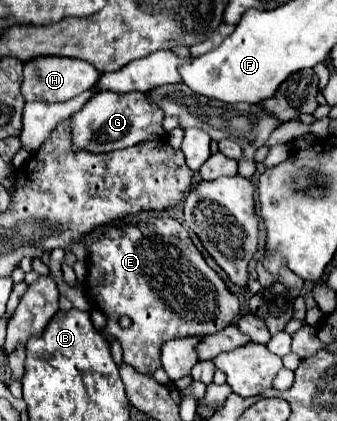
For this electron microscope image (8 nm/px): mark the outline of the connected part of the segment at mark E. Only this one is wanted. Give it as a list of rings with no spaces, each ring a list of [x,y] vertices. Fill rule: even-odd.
[[[159,217],[149,219],[147,227],[155,229],[155,233],[143,233],[141,225],[135,225],[109,229],[95,241],[85,289],[93,307],[101,309],[109,319],[105,333],[121,341],[123,361],[139,373],[153,375],[161,367],[161,345],[165,341],[225,329],[237,317],[239,301],[205,263],[179,221]],[[123,315],[131,319],[127,329],[119,325]]]

